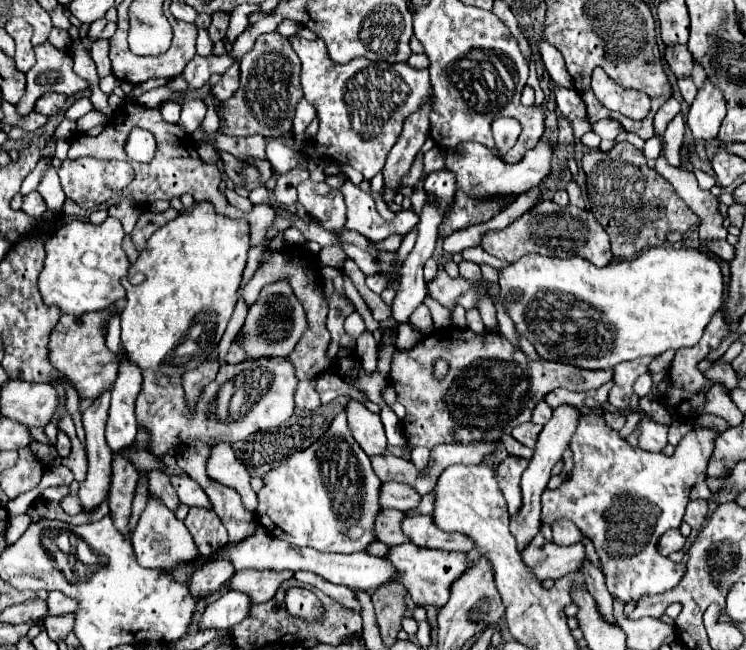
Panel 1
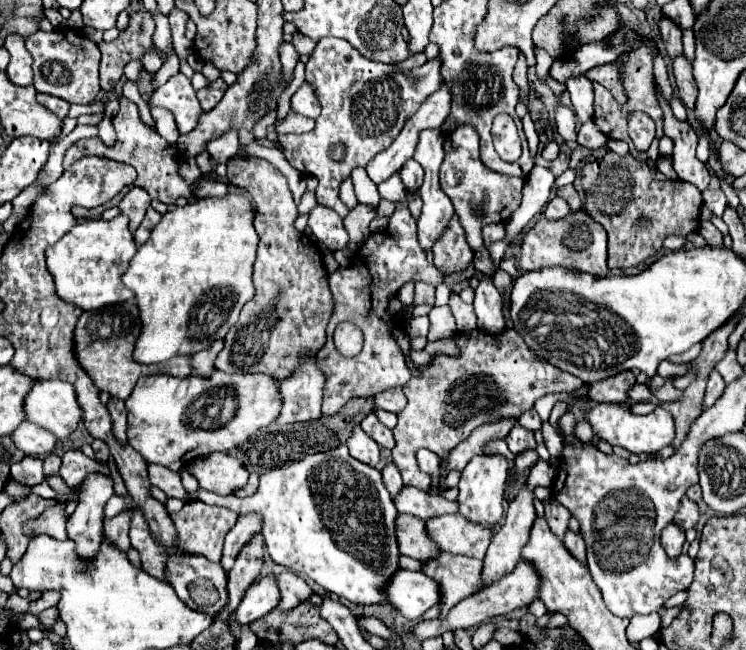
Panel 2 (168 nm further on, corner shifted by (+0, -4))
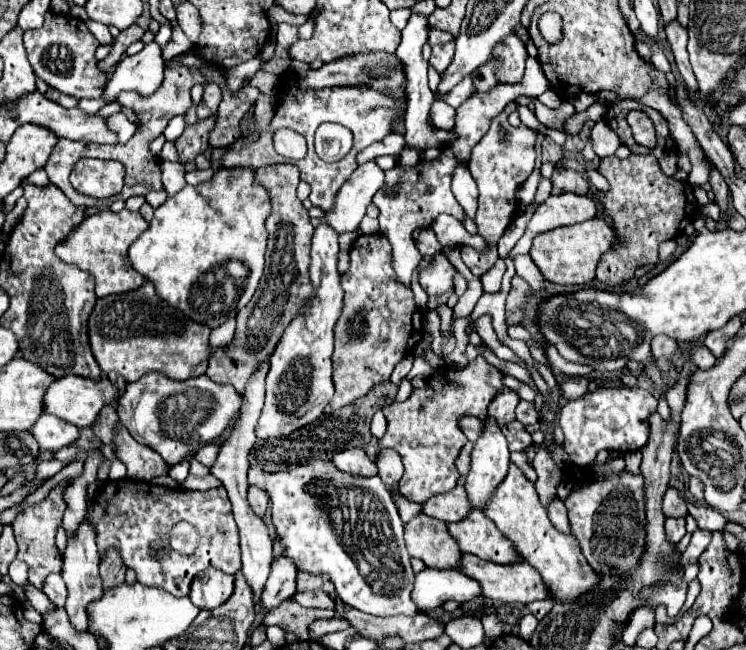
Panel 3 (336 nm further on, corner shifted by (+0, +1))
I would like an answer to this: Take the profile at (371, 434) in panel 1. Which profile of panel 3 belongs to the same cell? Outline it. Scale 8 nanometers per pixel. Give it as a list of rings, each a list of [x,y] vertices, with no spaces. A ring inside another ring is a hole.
[[[350,447],[350,449],[336,453],[332,457],[332,463],[342,473],[350,473],[350,475],[358,475],[358,477],[374,477],[378,473],[378,467],[374,465],[374,461],[360,447]]]

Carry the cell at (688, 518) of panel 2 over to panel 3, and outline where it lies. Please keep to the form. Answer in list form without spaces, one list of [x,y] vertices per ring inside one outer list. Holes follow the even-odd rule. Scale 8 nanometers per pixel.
[[[672,487],[666,489],[666,493],[662,497],[662,513],[664,513],[664,517],[686,517],[688,515],[686,503],[680,497],[678,489],[672,489]]]

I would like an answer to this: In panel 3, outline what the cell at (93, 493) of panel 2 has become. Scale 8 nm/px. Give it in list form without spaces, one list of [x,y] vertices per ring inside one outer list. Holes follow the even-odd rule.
[[[82,521],[78,527],[78,533],[74,539],[68,541],[66,553],[64,553],[64,565],[62,565],[62,577],[68,587],[68,599],[66,599],[66,613],[72,623],[72,627],[80,633],[88,631],[88,605],[92,601],[98,601],[98,597],[104,595],[102,579],[98,573],[98,547],[94,545],[94,529]]]

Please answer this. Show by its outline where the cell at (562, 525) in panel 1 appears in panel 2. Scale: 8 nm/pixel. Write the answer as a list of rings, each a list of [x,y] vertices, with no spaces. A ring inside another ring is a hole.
[[[552,498],[544,500],[544,510],[546,510],[546,522],[550,530],[564,540],[564,534],[568,532],[568,522],[570,522],[570,512],[564,506],[558,506],[552,502]]]

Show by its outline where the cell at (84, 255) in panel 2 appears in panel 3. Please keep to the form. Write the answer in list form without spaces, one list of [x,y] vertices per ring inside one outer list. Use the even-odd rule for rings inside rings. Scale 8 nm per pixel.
[[[102,209],[96,215],[86,217],[72,235],[64,243],[60,243],[54,251],[56,255],[66,261],[74,263],[78,269],[88,271],[96,277],[96,295],[106,297],[112,293],[124,293],[132,291],[144,285],[144,277],[132,269],[126,249],[138,239],[138,235],[148,227],[148,223],[142,219],[138,211],[122,209],[120,213],[112,213],[110,209]]]

